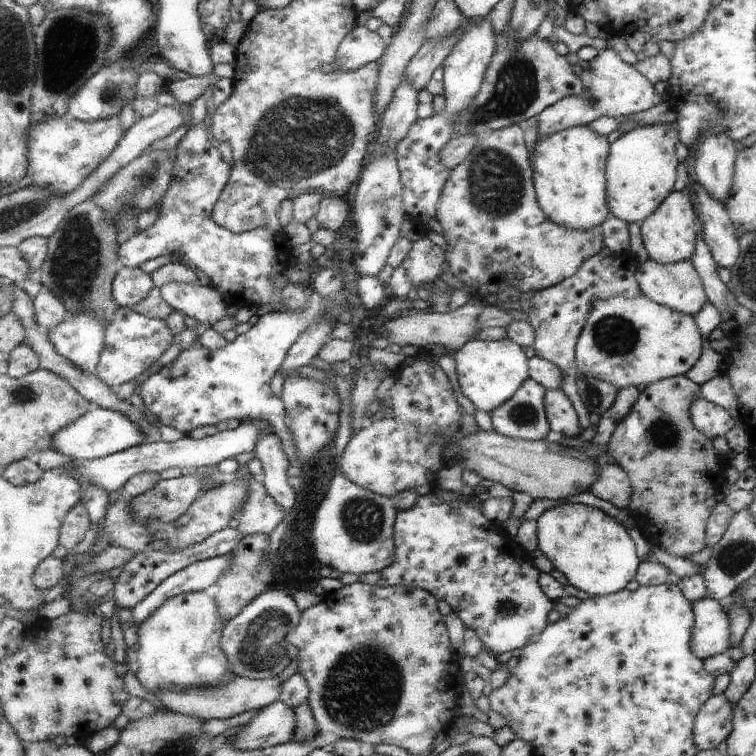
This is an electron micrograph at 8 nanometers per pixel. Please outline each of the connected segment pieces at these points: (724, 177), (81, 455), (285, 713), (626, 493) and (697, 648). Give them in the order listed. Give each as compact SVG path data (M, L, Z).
M723 133L703 137L698 143L693 164L695 180L710 192L711 198L723 204L733 180L736 149L731 138Z
M95 406L69 426L65 426L59 431L53 444L53 450L73 458L76 461L90 461L112 454L117 454L123 450L130 449L145 443L145 434L131 418L121 412L107 410L103 407Z
M280 700L255 714L233 740L233 749L252 751L269 748L295 738L295 710Z
M602 461L599 482L591 486L590 492L619 509L628 509L632 504L633 494L630 474L627 474L619 463L607 464L606 461Z
M701 598L691 602L694 611L690 649L699 659L721 654L729 649L729 621L716 599Z

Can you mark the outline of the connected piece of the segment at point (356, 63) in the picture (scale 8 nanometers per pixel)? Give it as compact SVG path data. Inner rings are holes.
M357 25L341 43L337 60L330 70L359 70L371 63L379 63L379 58L385 54L386 41L371 31L365 25Z

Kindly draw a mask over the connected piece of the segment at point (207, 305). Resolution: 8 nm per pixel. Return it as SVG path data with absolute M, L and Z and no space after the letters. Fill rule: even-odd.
M171 282L159 288L163 300L183 316L194 318L210 327L225 318L227 301L217 289L199 285L197 282Z

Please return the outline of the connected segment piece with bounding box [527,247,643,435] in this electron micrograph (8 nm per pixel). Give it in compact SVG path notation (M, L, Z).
M605 247L599 254L586 260L583 266L578 268L575 276L571 276L551 288L536 291L532 297L533 310L527 312L528 321L535 329L536 340L533 344L535 354L561 368L561 372L563 372L561 389L574 403L583 429L588 435L594 434L597 426L595 427L591 422L589 409L585 406L578 391L578 380L581 375L579 366L577 366L576 348L579 338L596 301L615 297L637 298L637 296L643 295L636 277L640 264L639 260L634 258L629 251L625 254L618 254Z

